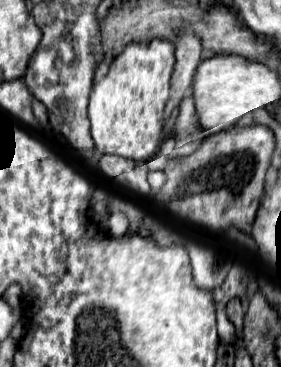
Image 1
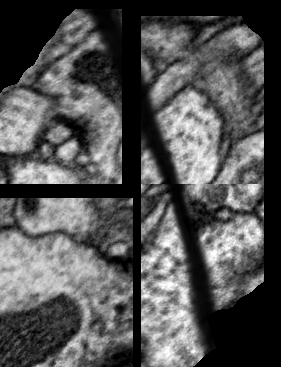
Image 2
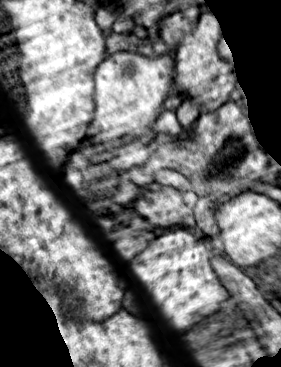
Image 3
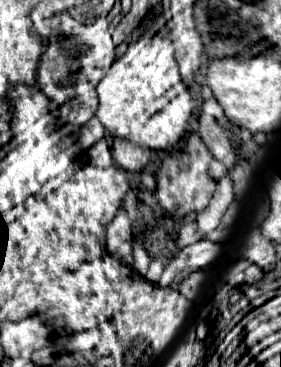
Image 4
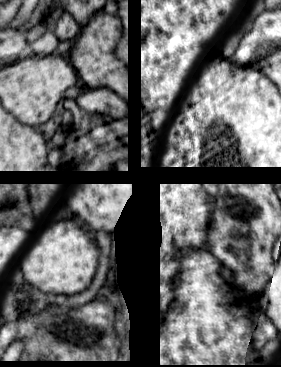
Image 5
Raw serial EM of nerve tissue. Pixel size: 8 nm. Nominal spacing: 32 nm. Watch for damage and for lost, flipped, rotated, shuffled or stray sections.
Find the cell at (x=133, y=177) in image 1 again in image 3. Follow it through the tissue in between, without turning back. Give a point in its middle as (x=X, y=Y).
(x=166, y=205)

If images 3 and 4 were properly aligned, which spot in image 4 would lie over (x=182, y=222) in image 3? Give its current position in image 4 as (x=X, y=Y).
(x=185, y=147)

